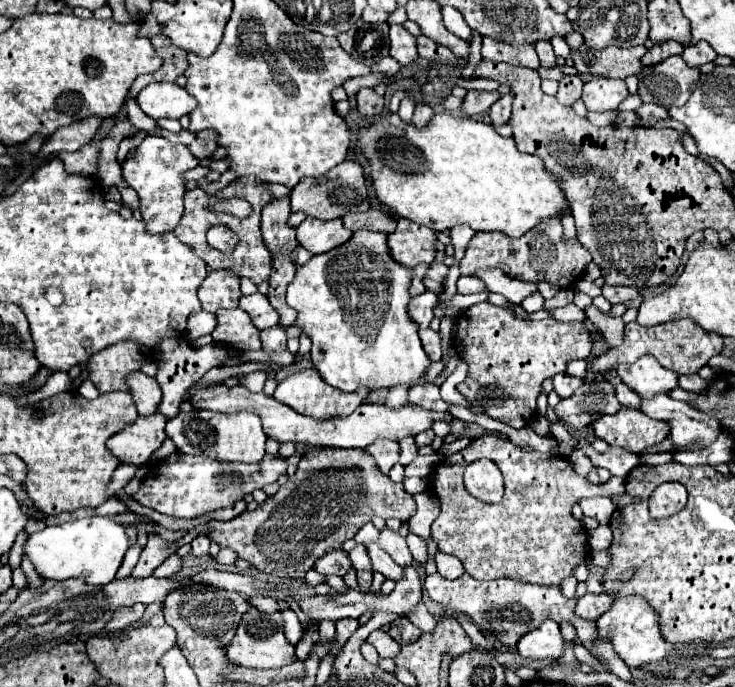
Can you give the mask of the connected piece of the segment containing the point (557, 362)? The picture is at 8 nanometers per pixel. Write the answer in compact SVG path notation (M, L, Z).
M481 302L465 310L457 320L457 334L453 346L459 358L467 364L467 378L457 386L457 390L473 404L485 410L487 416L505 422L513 428L527 426L537 414L537 396L545 378L565 372L569 360L589 358L591 354L591 336L581 322L557 322L555 318L545 320L519 320L507 308Z

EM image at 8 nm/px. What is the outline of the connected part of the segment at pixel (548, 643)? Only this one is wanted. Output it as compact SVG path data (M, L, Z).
M545 620L537 630L525 634L519 644L517 652L527 660L559 660L565 650L565 640L561 638L559 624L553 620Z

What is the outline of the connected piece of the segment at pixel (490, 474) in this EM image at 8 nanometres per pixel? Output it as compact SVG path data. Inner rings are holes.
M481 458L465 470L467 492L485 503L495 504L503 498L503 476L497 464L489 458Z

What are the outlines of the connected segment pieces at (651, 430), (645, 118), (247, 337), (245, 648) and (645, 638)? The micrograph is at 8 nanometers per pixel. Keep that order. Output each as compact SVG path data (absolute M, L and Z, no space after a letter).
M621 408L613 416L601 416L593 422L595 436L609 446L621 446L629 452L643 454L645 448L659 444L669 436L669 424L645 416L641 410Z
M641 104L637 110L635 110L635 114L641 118L641 126L655 126L659 120L667 120L669 118L669 114L667 114L667 110L665 108L661 108L661 106L655 106L655 104Z
M229 308L217 312L217 326L213 330L213 340L237 352L261 350L259 330L253 326L249 314L243 312L241 308Z
M255 608L245 612L233 642L227 646L227 656L233 664L247 666L247 668L281 668L281 666L293 664L297 660L295 648L287 642L285 634L283 634L281 614L279 612L263 614L263 612L257 612Z
M627 596L621 600L615 600L611 610L605 612L597 620L597 634L601 638L607 638L613 644L615 654L629 666L629 668L639 668L657 660L663 660L667 656L675 656L675 644L669 644L661 638L659 632L659 622L657 622L657 612L639 596Z

